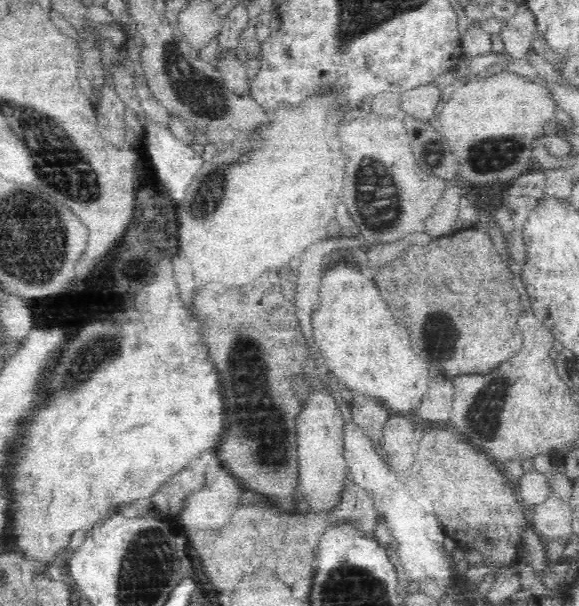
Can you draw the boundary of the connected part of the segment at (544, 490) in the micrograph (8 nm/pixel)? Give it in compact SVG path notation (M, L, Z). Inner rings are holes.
M535 468L525 472L516 486L520 505L525 507L529 517L537 505L543 505L552 495L552 488L547 477Z

